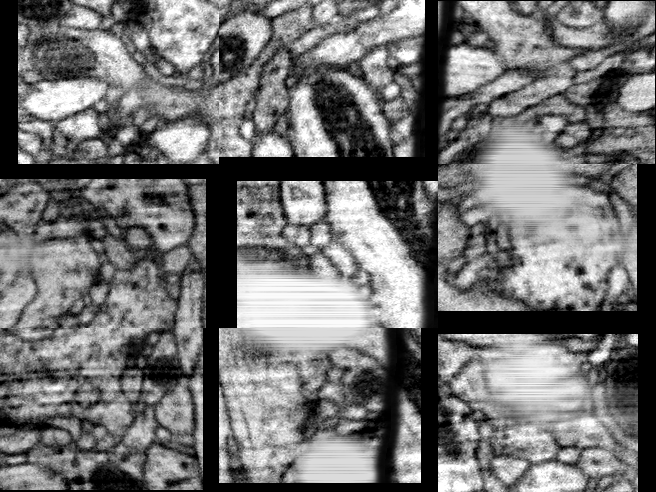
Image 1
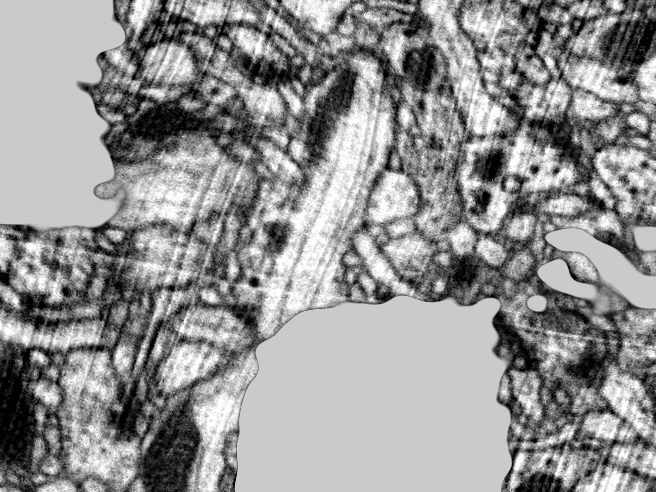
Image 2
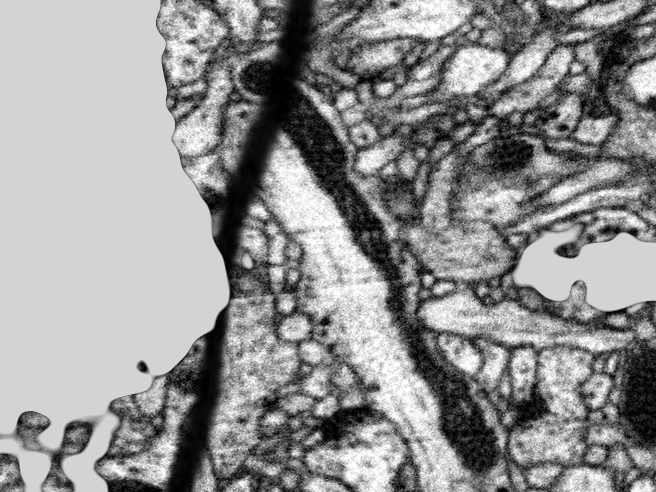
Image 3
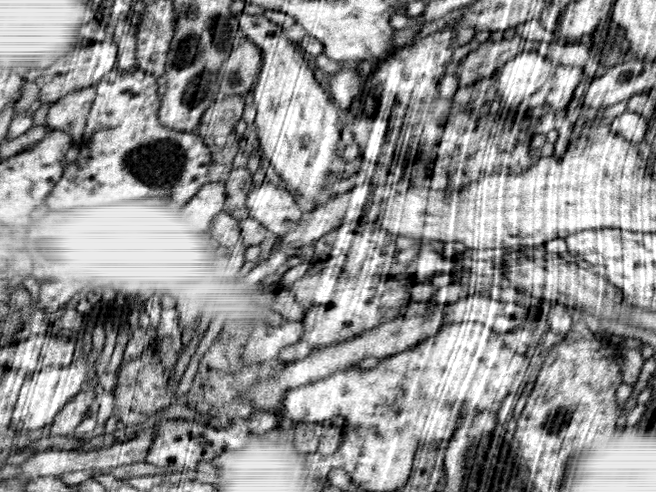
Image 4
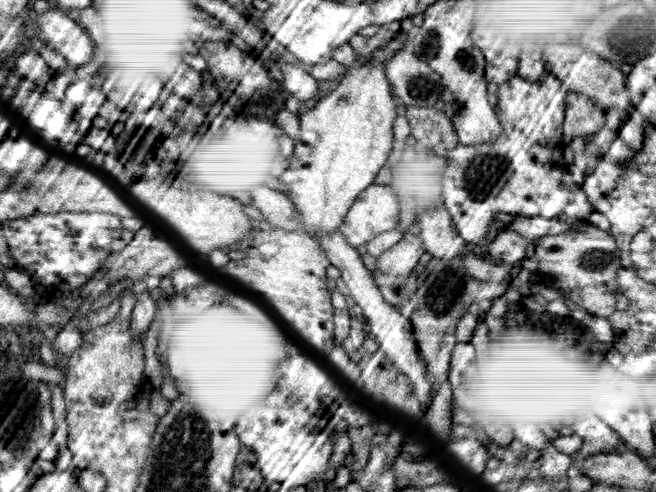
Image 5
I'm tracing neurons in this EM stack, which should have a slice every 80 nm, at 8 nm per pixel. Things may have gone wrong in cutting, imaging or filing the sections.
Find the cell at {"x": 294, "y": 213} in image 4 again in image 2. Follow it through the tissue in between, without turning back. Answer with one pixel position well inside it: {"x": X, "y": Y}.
{"x": 394, "y": 197}

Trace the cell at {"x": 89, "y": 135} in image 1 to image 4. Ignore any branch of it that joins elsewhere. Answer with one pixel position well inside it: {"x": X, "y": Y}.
{"x": 71, "y": 112}

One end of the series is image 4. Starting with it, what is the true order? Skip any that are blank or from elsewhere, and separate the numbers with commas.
4, 5, 2, 3, 1

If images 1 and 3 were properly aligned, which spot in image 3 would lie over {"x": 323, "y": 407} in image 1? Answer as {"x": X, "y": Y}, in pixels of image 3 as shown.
{"x": 292, "y": 401}

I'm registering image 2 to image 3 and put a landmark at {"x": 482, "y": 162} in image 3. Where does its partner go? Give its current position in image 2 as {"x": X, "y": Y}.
{"x": 156, "y": 157}

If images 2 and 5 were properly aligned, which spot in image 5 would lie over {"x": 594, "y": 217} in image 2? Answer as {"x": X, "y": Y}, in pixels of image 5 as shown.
{"x": 587, "y": 238}

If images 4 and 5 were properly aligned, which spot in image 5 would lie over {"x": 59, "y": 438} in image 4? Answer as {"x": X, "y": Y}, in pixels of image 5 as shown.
{"x": 592, "y": 438}

